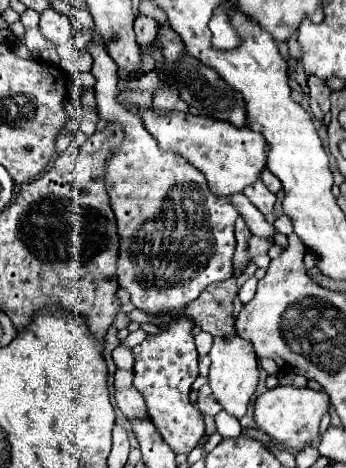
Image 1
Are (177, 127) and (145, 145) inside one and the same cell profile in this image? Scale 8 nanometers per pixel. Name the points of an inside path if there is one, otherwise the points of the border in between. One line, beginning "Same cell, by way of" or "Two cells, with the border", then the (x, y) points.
Two cells, with the border (140, 116), (144, 120), (144, 125), (149, 134), (153, 135), (161, 150), (180, 154), (188, 163), (191, 163), (198, 171), (205, 175)

